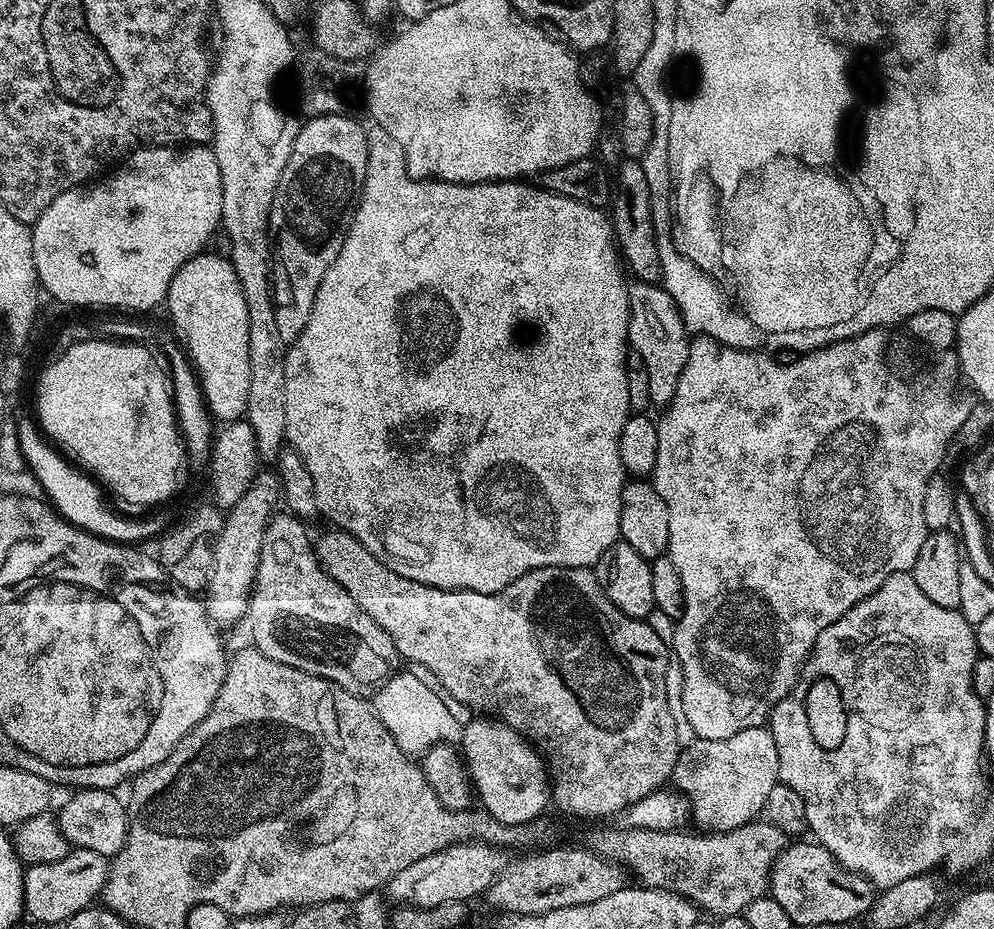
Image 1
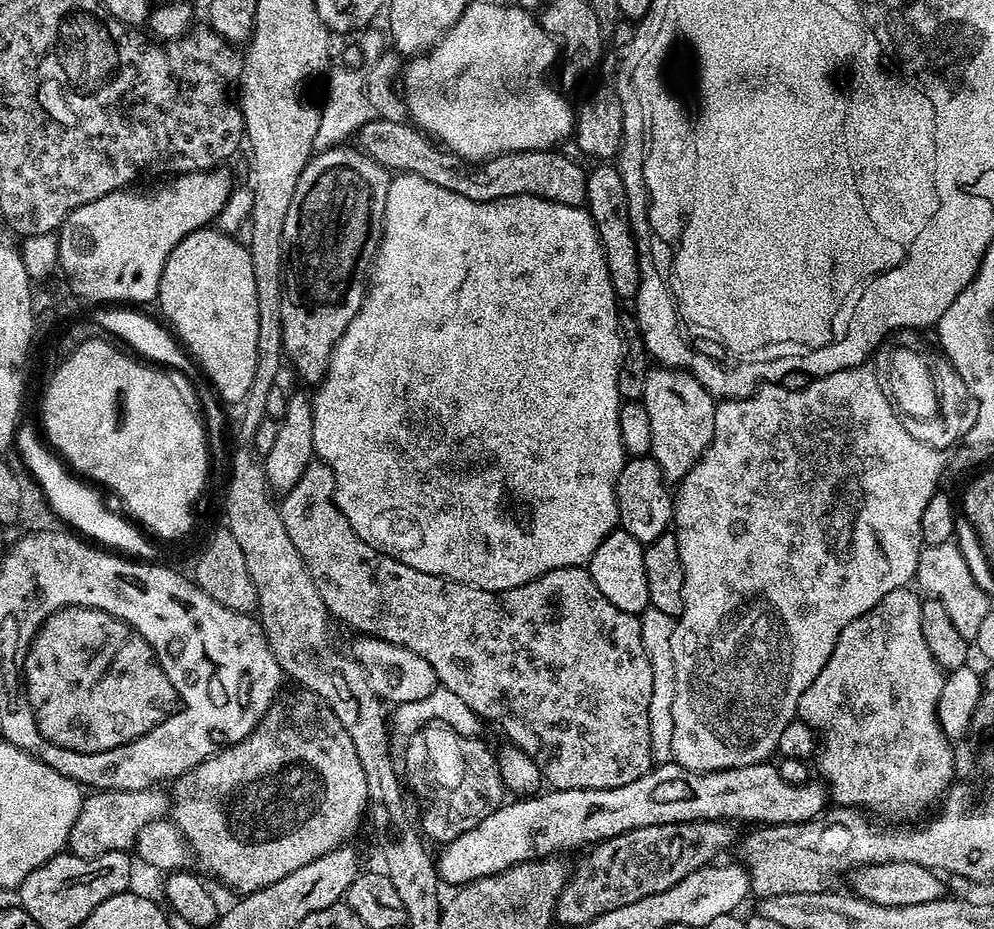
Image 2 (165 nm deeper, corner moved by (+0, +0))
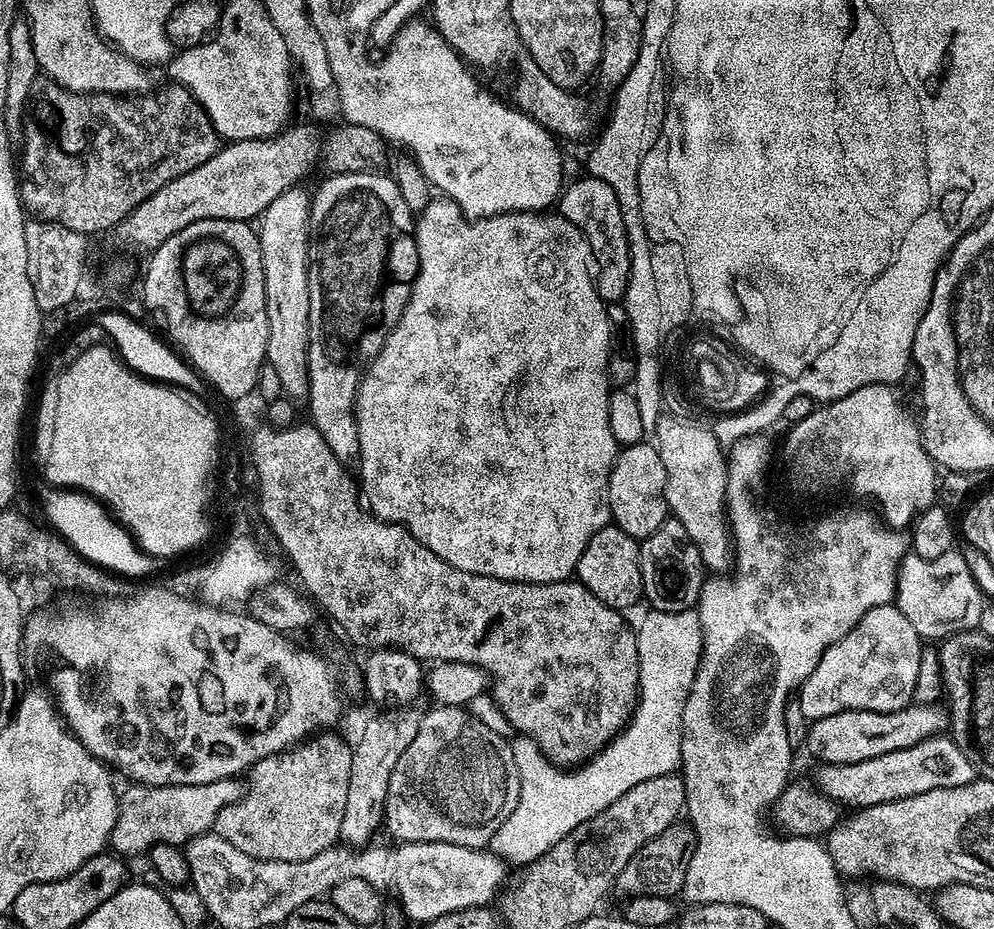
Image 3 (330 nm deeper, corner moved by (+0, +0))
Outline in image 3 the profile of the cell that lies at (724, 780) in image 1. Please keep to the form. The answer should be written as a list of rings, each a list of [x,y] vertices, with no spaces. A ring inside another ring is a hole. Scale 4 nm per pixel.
[[[911,702],[893,712],[874,710],[842,710],[826,718],[811,721],[808,727],[808,752],[820,764],[853,764],[866,762],[866,758],[882,758],[894,750],[914,746],[931,736],[949,731],[948,716],[939,703]]]

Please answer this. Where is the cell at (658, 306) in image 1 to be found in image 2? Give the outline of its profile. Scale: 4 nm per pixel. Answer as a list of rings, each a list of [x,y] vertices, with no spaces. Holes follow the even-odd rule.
[[[656,366],[646,378],[642,402],[650,417],[650,455],[658,462],[665,481],[672,486],[679,485],[712,440],[717,401],[691,372]]]

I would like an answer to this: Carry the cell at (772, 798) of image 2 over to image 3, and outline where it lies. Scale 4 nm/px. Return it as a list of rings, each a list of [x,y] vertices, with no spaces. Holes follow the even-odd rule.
[[[948,734],[931,736],[914,746],[882,754],[882,758],[866,758],[866,762],[820,764],[814,783],[822,794],[841,806],[849,804],[852,810],[910,798],[914,794],[926,794],[926,790],[964,786],[977,779],[978,773],[963,747],[950,737]]]

